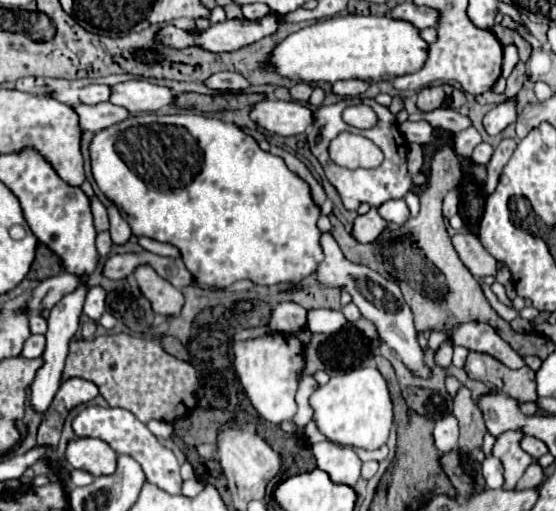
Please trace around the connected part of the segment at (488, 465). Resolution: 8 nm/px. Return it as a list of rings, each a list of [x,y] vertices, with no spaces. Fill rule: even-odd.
[[[486,456],[482,462],[482,476],[484,476],[488,488],[500,488],[504,484],[502,462],[494,456]]]

